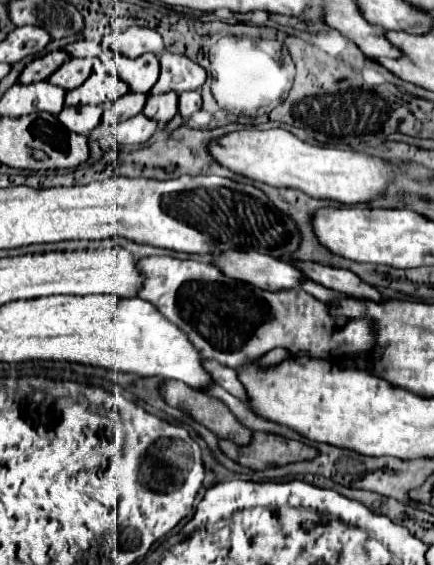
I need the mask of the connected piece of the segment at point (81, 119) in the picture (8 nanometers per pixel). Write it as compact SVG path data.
M65 106L59 114L61 124L77 134L87 136L99 122L101 122L101 108L99 106Z

